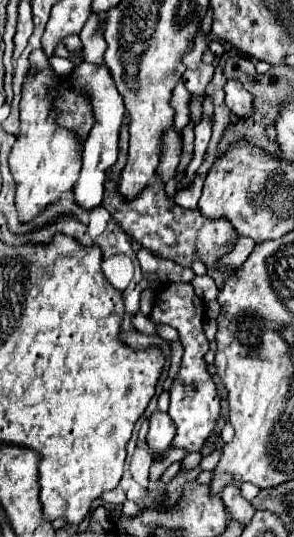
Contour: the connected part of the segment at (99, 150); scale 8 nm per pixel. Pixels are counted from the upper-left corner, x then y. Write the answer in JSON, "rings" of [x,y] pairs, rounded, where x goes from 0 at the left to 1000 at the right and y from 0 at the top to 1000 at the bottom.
{"rings":[[[282,114],[276,121],[262,121],[248,128],[248,136],[228,143],[235,155],[255,166],[276,166],[289,173],[289,181],[303,181],[310,203],[316,203],[316,218],[323,218],[323,233],[289,263],[289,281],[282,281],[282,315],[276,326],[248,348],[248,363],[255,374],[269,382],[282,382],[289,389],[316,389],[330,382],[344,382],[350,371],[350,341],[364,330],[364,315],[391,307],[398,300],[398,266],[405,266],[405,240],[418,233],[418,214],[425,214],[425,199],[418,199],[418,184],[405,181],[405,169],[391,166],[391,151],[378,143],[378,132],[357,121],[323,121],[323,117],[296,117]]]}

